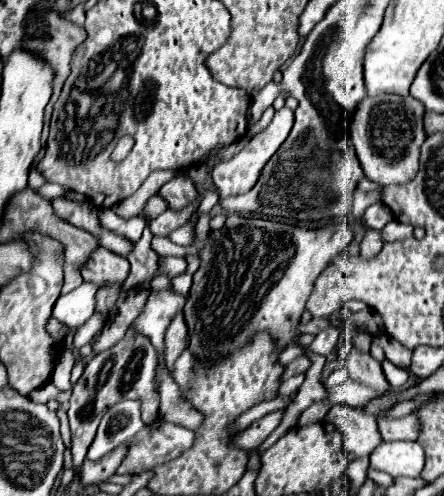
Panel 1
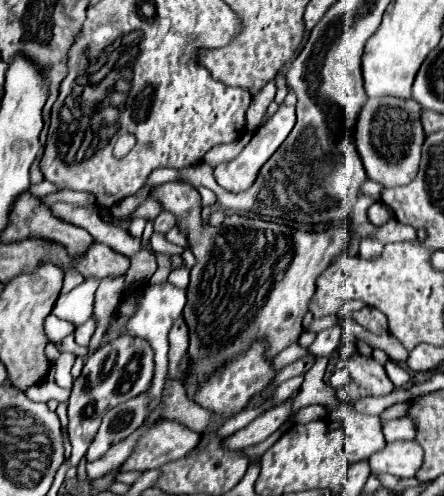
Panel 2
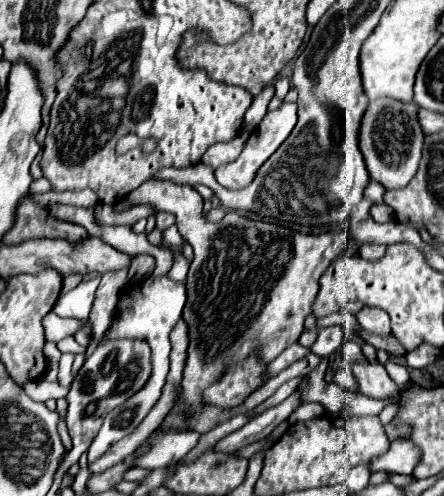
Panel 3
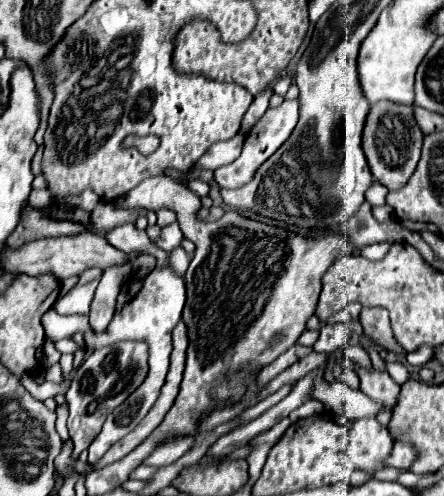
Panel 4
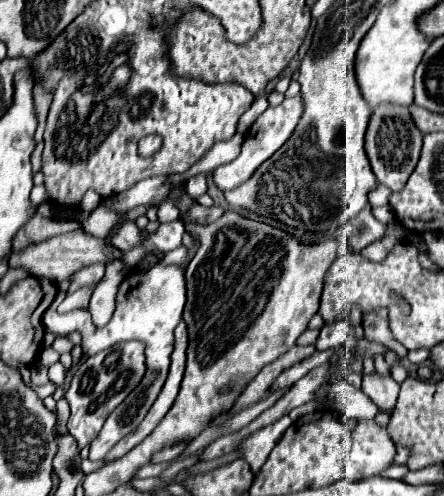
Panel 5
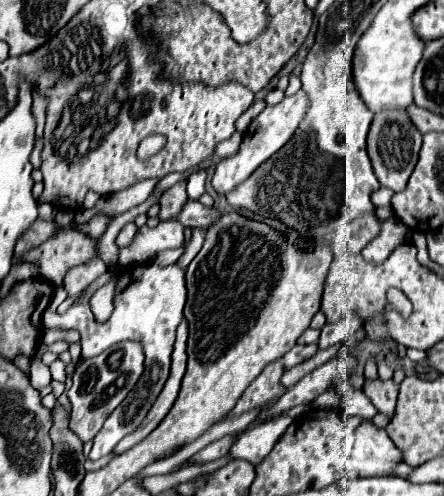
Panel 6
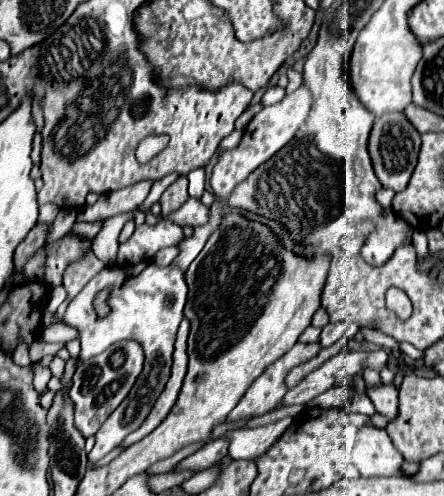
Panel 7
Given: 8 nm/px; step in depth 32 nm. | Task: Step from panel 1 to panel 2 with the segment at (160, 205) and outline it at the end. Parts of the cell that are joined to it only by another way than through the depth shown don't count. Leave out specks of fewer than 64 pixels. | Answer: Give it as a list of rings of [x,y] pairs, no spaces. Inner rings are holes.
[[[146,200],[134,214],[132,218],[144,218],[144,220],[154,220],[162,212],[162,204],[154,204],[154,200]]]

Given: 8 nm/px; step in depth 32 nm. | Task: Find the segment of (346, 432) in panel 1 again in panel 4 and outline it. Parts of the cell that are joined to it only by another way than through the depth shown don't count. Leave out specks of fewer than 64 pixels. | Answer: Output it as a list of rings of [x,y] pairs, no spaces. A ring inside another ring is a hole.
[[[356,418],[348,424],[348,458],[356,468],[374,474],[392,450],[392,436],[376,418]]]

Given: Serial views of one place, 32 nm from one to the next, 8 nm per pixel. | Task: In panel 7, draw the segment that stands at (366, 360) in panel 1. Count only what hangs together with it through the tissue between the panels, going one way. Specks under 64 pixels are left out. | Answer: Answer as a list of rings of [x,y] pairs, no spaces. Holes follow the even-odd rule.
[[[380,384],[376,388],[366,386],[366,394],[376,406],[376,412],[386,416],[390,422],[396,418],[398,412],[398,390],[394,384]]]

